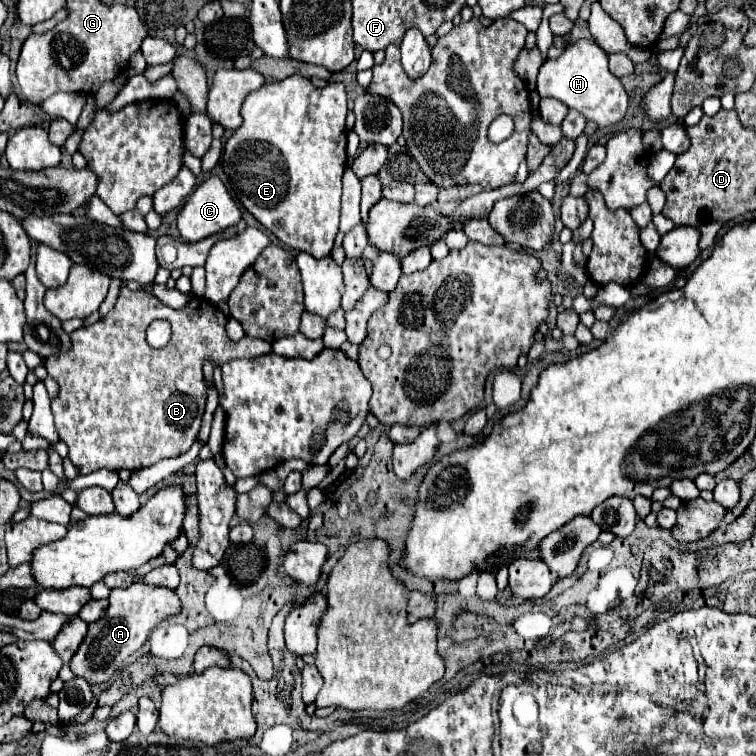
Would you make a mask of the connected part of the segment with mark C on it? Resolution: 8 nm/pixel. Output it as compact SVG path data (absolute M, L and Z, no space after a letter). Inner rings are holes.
M209 176L207 180L203 180L195 192L189 196L189 200L185 202L185 206L179 210L177 214L177 228L181 232L181 238L185 242L197 242L203 240L205 236L217 234L221 230L225 230L227 226L237 224L241 218L239 206L235 204L235 200L229 196L225 184L221 182L219 176Z

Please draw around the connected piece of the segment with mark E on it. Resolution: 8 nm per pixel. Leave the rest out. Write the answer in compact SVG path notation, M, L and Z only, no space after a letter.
M291 76L279 82L265 82L259 90L251 92L243 106L241 106L241 118L243 124L233 132L233 136L225 142L223 146L223 156L221 156L221 164L223 170L237 194L237 198L241 200L241 204L269 230L273 232L287 248L297 250L297 252L307 252L315 258L323 258L331 252L337 230L339 230L339 216L341 216L341 178L345 172L345 162L347 162L347 128L345 128L345 114L347 114L347 96L345 96L345 88L339 82L329 82L325 88L315 88L311 84L311 80L303 78L303 76Z

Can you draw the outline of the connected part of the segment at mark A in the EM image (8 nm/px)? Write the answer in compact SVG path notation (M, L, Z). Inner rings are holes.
M131 584L129 588L113 588L109 596L107 616L89 626L85 640L79 650L73 654L69 666L75 676L85 678L89 684L107 682L115 668L125 662L133 652L141 650L149 632L163 620L181 610L181 600L177 594L163 586L147 586L147 584Z

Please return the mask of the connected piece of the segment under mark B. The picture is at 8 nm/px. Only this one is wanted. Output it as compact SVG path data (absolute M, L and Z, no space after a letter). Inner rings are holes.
M121 286L115 308L103 316L97 324L83 326L71 334L73 348L59 356L45 358L45 368L51 378L59 384L57 398L51 400L51 412L61 440L69 446L69 458L85 476L93 470L141 470L153 466L163 458L175 458L187 452L197 440L205 410L205 382L203 382L203 362L211 358L213 364L223 364L231 358L257 358L271 352L271 342L261 338L245 336L241 342L233 342L225 332L225 314L209 304L205 298L189 298L189 302L179 308L167 308L157 296L145 290L129 290ZM165 318L171 324L171 340L163 348L151 348L145 340L145 330L153 320Z

